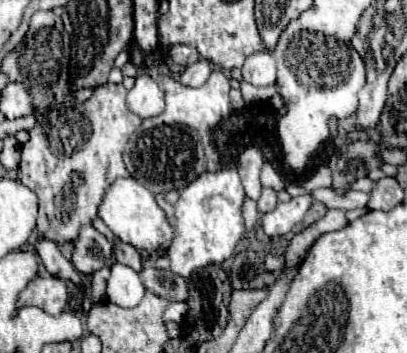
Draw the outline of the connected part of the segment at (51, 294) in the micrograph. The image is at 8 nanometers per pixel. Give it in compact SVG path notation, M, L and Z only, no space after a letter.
M38 275L38 279L32 279L28 283L26 291L22 291L18 303L42 307L50 315L60 315L68 303L66 283L58 277Z

